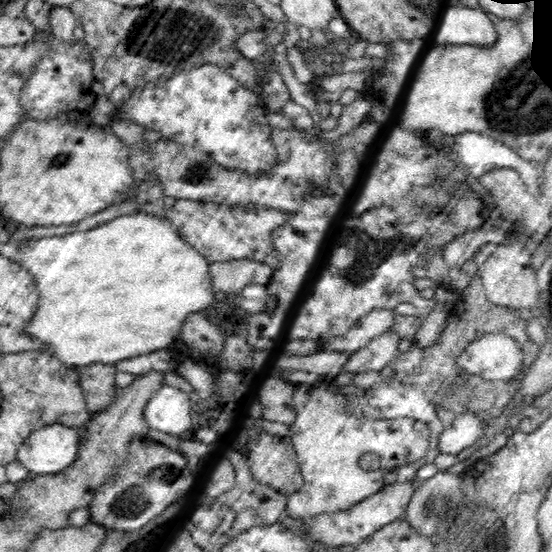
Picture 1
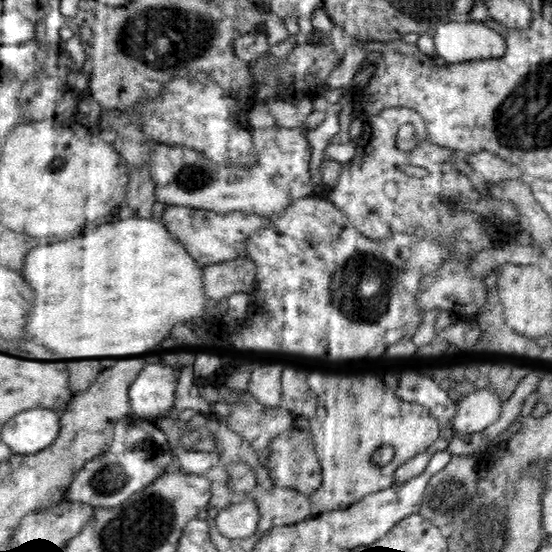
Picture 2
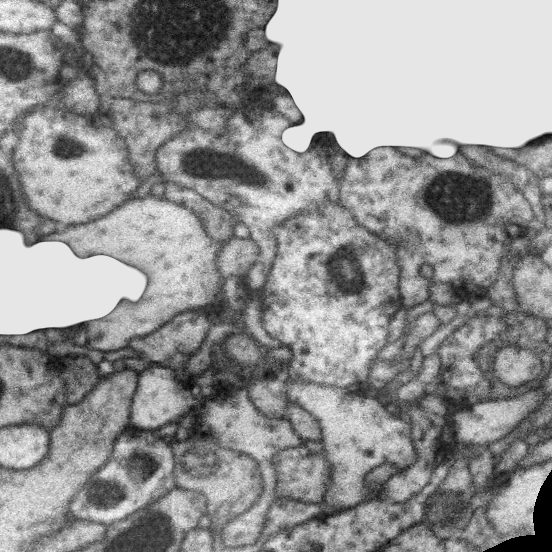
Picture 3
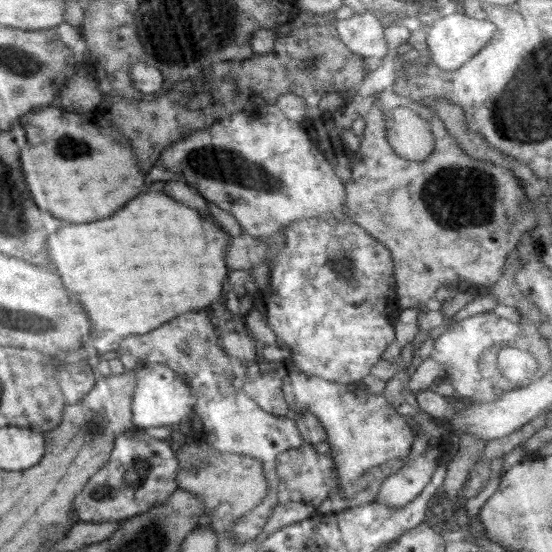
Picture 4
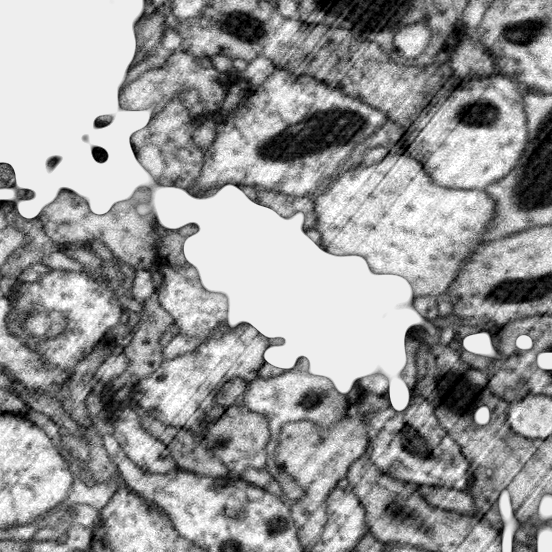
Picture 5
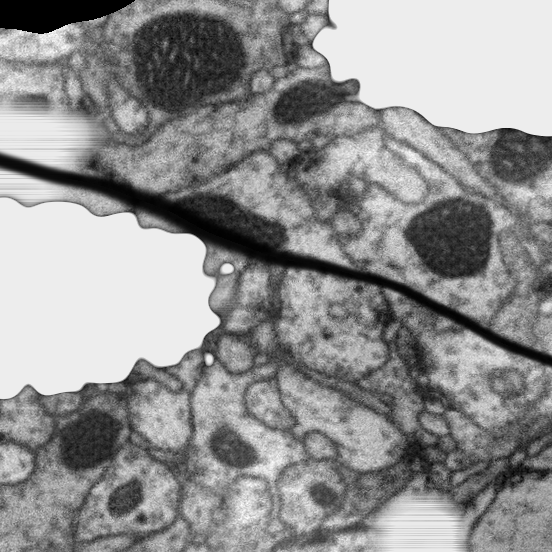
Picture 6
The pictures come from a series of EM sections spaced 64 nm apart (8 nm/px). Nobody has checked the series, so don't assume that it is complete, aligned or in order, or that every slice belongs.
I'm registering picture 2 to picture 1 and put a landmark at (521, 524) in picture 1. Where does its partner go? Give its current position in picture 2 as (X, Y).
(529, 512)

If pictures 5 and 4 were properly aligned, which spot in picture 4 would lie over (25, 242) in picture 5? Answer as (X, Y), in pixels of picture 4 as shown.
(525, 282)

